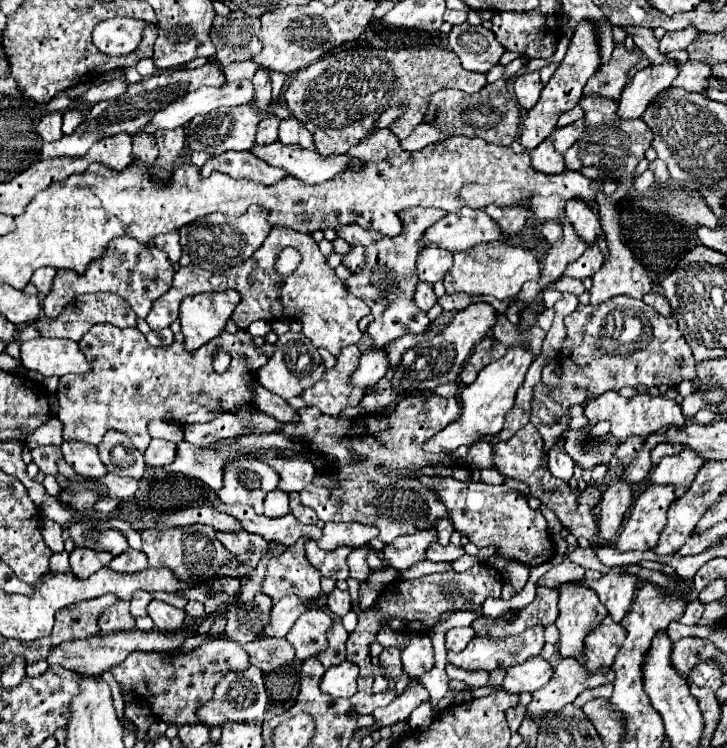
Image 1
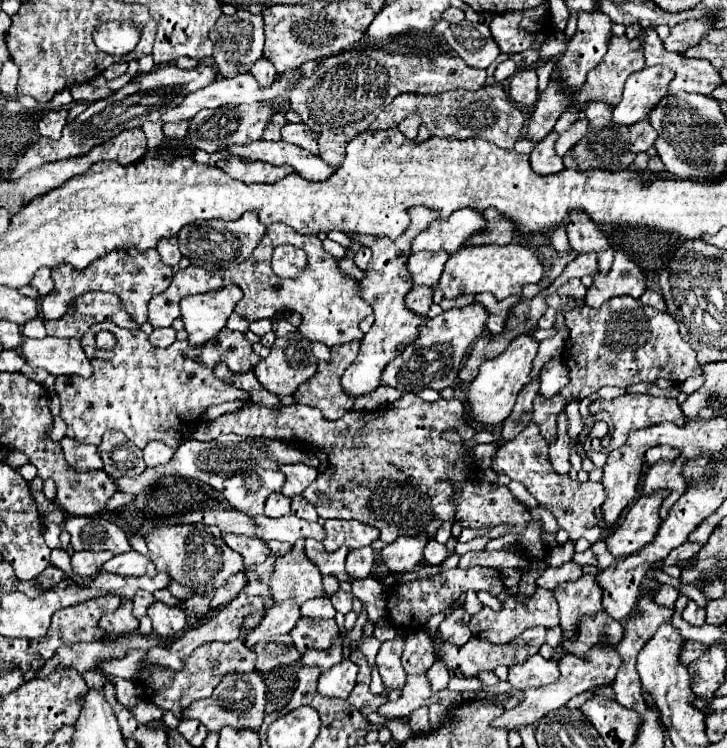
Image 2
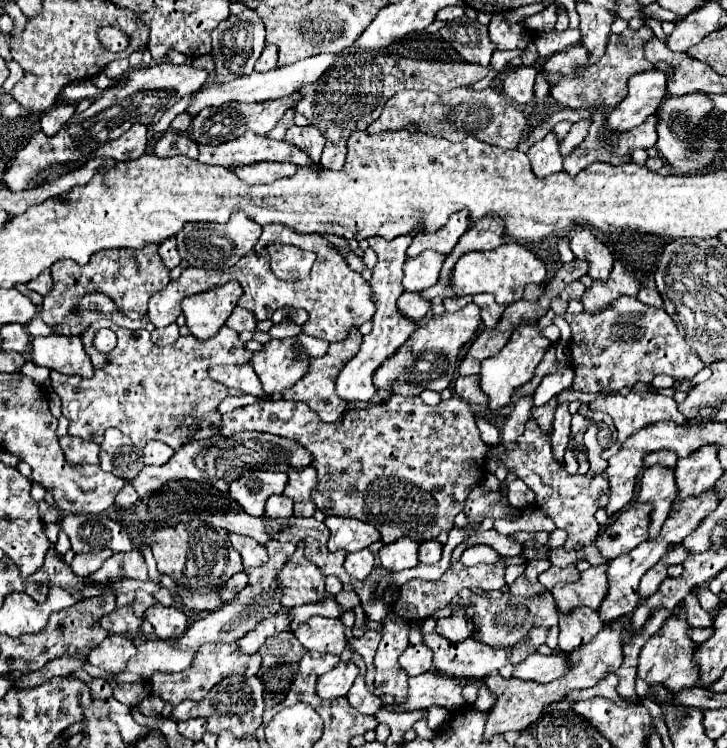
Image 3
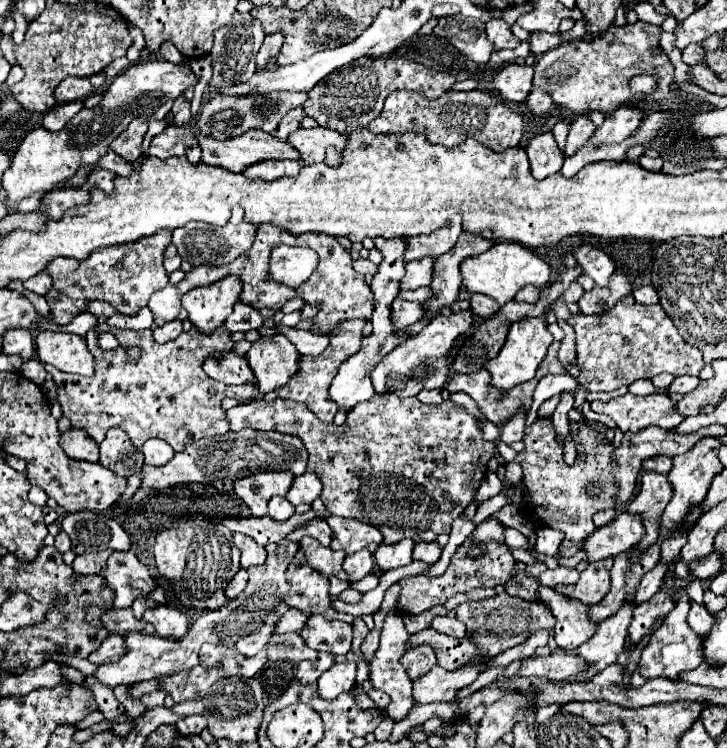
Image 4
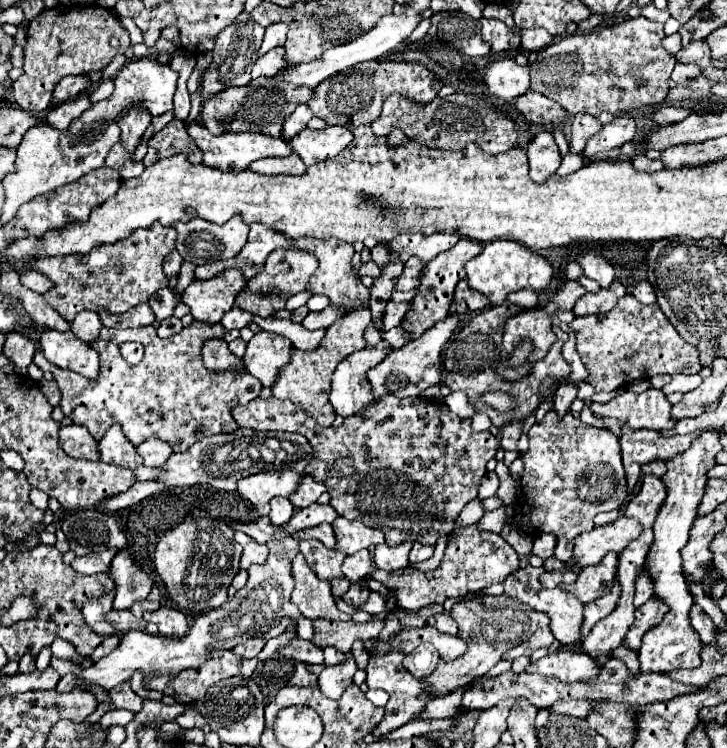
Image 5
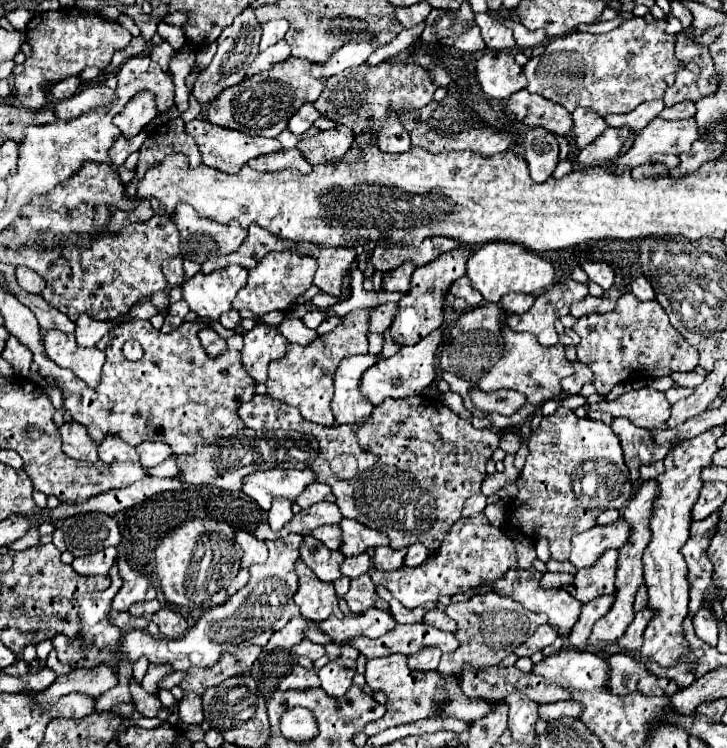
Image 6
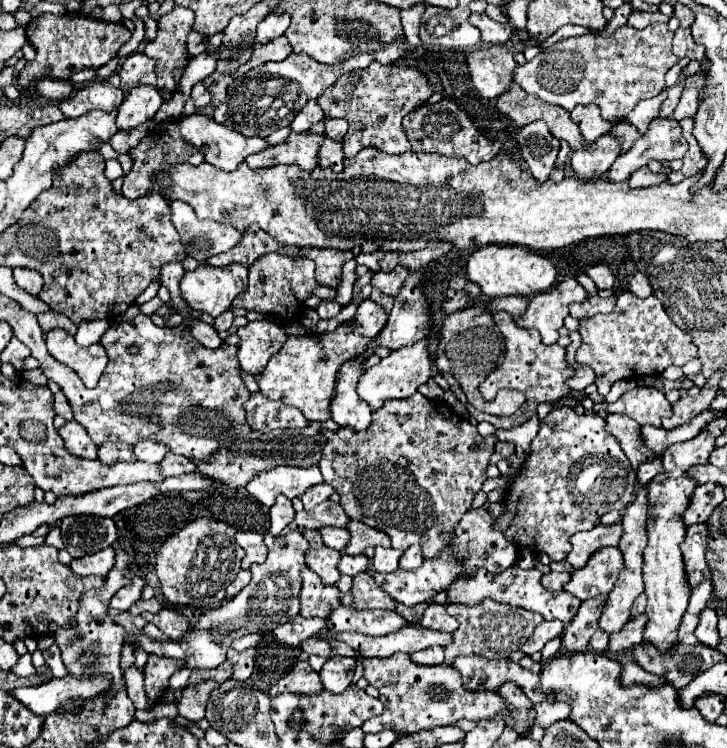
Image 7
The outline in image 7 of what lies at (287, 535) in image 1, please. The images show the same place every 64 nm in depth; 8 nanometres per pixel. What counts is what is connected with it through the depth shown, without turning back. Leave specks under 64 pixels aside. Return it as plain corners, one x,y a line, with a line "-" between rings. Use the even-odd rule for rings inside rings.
322,528
320,536
324,544
334,550
344,550
344,546
348,544
348,530
344,528

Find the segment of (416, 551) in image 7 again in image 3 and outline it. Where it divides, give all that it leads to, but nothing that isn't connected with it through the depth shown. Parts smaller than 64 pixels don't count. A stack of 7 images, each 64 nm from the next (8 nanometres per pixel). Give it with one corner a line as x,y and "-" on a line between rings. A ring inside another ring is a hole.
428,540
422,542
420,546
420,562
424,564
436,564
442,556
442,544
438,540

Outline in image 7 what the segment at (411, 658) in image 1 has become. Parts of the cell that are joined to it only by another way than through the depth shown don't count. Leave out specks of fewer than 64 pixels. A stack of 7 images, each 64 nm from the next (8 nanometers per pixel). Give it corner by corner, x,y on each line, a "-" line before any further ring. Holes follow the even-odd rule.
434,646
428,650
414,652
414,654
410,654
410,658
414,664
420,664
420,666
436,666
436,664
442,664
444,650
440,650
440,646

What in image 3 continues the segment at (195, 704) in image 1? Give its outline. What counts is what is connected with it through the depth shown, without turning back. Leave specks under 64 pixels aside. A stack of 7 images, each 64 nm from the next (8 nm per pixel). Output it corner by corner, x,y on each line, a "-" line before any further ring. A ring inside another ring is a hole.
108,636
98,648
90,654
90,664
100,666
108,672
124,672
126,662
136,654
136,646
130,638
124,636
-
236,642
230,644
204,644
198,648
192,666
184,672
156,672
150,678
152,694
162,698
164,702
170,702
172,706
180,704
182,700
188,700
196,690
210,690
214,688
222,678
230,674
248,674
254,676
260,670
260,654
244,654

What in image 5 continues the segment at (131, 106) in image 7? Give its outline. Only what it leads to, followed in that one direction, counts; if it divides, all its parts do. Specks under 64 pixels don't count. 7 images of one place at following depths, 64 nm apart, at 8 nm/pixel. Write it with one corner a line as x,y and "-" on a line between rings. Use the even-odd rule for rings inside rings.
128,110
128,114
124,114
124,118
120,120
120,144
126,148
126,152
134,154
136,146
140,144
142,134
146,132
146,128
150,126
152,116
144,114
142,110

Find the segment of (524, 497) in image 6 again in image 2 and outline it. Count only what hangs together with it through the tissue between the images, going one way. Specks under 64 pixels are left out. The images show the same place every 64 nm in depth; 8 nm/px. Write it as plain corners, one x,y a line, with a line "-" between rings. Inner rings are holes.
530,422
514,440
504,442
496,454
494,454
494,470
500,474
510,476
512,480
526,486
526,490
538,500
538,504
546,510
550,510
560,528
570,534
570,540
586,538
588,542
596,542
600,538
600,526
594,516
594,510
602,506
604,502
604,486
602,482
584,482
572,480
570,476
560,476
552,470
552,464
548,462
548,444
540,436
538,426

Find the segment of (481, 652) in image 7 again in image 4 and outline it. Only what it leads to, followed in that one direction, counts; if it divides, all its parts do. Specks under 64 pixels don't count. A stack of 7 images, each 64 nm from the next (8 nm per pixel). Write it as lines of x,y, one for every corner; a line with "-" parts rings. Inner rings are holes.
502,592
494,598
460,604
456,608
456,618
466,624
468,638
472,638
472,642
476,642
476,646
480,646
484,650
484,654
500,654
502,650
508,650
508,648
524,642
524,638
528,638
528,634
532,634
534,630
554,628
554,624
556,624
556,618
554,618
552,610
548,608
548,604
526,602
518,596
508,596
506,592
-
434,666
428,674
414,680
414,704
422,706
430,702
458,702
458,690
472,684
478,674
478,666
464,666
464,670
454,672
444,672
440,666

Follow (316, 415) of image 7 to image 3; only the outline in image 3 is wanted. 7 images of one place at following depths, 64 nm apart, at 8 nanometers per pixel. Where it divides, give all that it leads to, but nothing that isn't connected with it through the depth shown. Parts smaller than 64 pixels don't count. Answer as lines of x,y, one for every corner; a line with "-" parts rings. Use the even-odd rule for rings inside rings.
358,328
352,330
352,334
350,334
348,340
338,342
338,344
336,342
330,344
328,354
322,356
322,358
312,358
312,366
310,366
308,374
296,386
292,386
292,390
286,390
284,392
284,398
286,400
298,400
298,402
308,404
320,416
320,420
324,420
324,422
336,422
344,414
344,410
348,408
348,402
342,400
336,394
336,378
338,378
340,370
346,366
346,362
356,356
360,344
362,344
362,334
360,334

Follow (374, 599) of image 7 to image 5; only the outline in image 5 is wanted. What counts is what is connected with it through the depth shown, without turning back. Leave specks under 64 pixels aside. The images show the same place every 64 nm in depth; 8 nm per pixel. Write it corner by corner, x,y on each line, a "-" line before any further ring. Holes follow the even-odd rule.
360,580
360,582
354,582
350,586
350,590
342,596
342,600
350,606
362,606
366,602
368,594
370,594
370,590
364,586
364,580

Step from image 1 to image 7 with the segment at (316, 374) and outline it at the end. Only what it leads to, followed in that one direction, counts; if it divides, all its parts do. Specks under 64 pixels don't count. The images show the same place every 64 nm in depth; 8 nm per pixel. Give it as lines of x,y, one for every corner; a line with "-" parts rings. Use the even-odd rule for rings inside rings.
266,320
248,322
248,326
238,328
238,336
240,336
238,346
240,366
254,378
264,372
270,356
276,354
288,338
282,326

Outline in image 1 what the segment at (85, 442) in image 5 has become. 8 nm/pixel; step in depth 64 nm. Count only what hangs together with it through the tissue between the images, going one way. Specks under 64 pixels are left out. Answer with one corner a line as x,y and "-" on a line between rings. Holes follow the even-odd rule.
64,442
62,444
62,454
66,462
74,468
76,474
84,478
102,478
108,474
106,466
102,464
96,446
84,444
84,442

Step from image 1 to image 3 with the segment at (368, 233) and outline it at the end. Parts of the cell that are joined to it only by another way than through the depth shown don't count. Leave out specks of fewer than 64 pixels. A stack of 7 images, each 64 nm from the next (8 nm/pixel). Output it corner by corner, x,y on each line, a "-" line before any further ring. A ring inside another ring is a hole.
418,224
412,232
404,234
404,236
398,236
396,240
384,240
380,236
374,236
374,238
368,238
368,244
370,248
374,248
376,256
378,256
378,262
376,266
372,268
372,278
368,280
370,288
372,288
372,302
376,306
376,314
374,314
374,326
372,326
372,332
368,336
364,336
364,342
360,346
360,352
342,368
338,380
336,380
336,392
340,394
340,398
348,400
348,402
354,402
354,400
370,400
376,392
374,388
374,370
384,362
388,360
408,338
410,334
418,328
418,324
410,318
406,318
398,306
396,306
396,300
400,298
400,294
404,292
404,286
402,286
402,276
404,276
404,260
406,260
406,248
410,246
412,238
422,232
422,224

